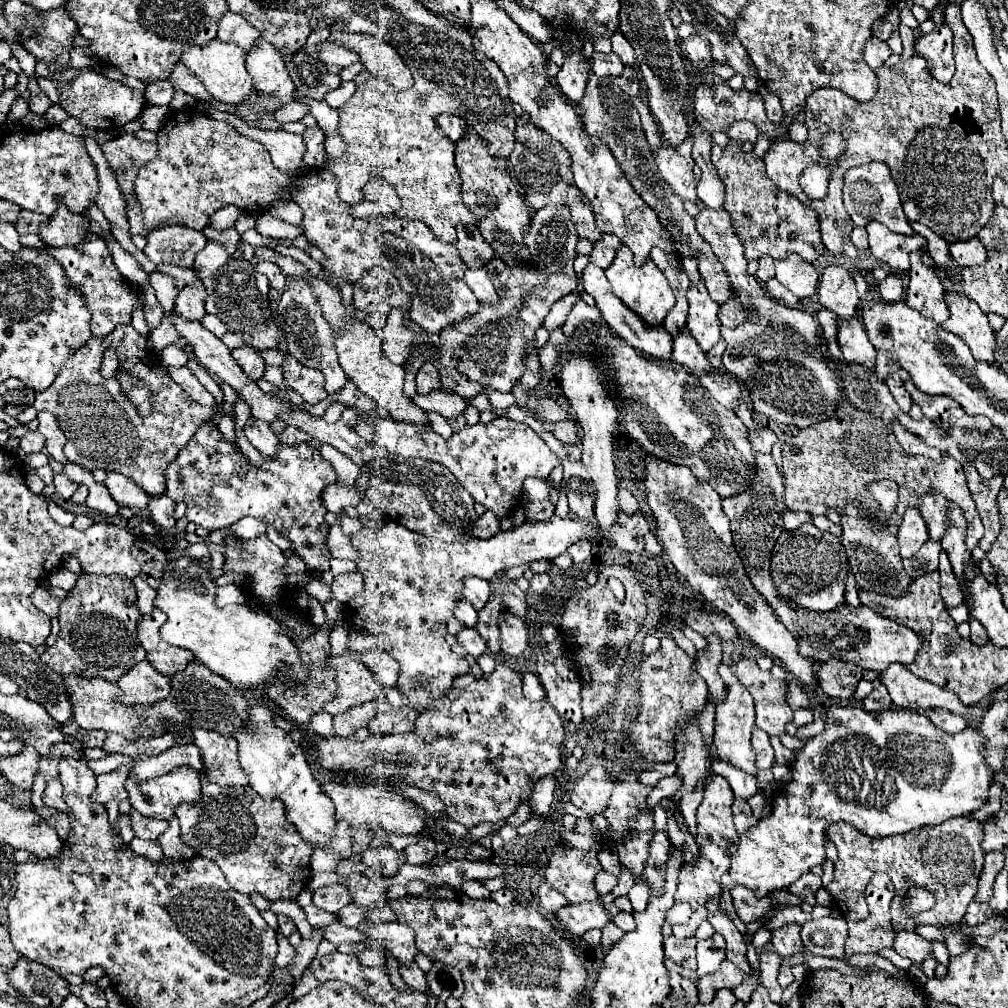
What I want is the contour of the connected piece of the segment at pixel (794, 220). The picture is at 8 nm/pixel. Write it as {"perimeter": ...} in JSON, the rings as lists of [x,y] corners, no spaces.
{"perimeter":[[[731,140],[727,148],[713,144],[711,160],[725,184],[723,208],[733,218],[733,226],[745,246],[747,260],[759,260],[763,254],[769,254],[775,260],[781,260],[787,254],[799,254],[803,260],[815,262],[825,254],[817,214],[795,196],[779,190],[767,178],[763,160],[757,160],[753,154],[745,154],[737,140]]]}

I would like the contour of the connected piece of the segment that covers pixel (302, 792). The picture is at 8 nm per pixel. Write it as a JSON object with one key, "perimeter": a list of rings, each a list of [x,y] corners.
{"perimeter":[[[249,700],[249,706],[253,706],[253,710],[249,710],[249,730],[233,734],[239,746],[239,762],[249,778],[249,786],[265,800],[283,800],[287,820],[301,832],[301,836],[311,844],[325,844],[331,840],[335,830],[333,802],[327,798],[317,778],[313,776],[303,748],[295,744],[287,732],[273,724],[269,708],[255,700]]]}

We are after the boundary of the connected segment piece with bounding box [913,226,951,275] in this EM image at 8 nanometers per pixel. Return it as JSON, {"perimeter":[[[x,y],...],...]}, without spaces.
{"perimeter":[[[913,226],[915,232],[919,232],[927,240],[927,252],[937,264],[937,269],[942,275],[951,266],[951,256],[949,256],[949,244],[943,238],[937,238],[935,232],[931,232],[927,226]]]}

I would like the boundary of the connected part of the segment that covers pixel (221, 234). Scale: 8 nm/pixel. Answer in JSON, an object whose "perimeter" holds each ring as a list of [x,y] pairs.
{"perimeter":[[[208,225],[202,232],[208,240],[214,240],[222,244],[227,249],[230,258],[233,258],[241,239],[235,227],[219,231],[214,229],[211,225]]]}

